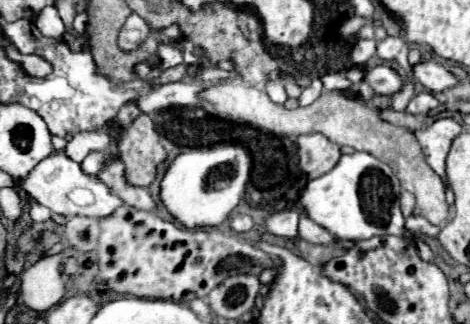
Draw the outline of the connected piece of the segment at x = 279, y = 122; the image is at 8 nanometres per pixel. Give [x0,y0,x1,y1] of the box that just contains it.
[200,81,450,225]

